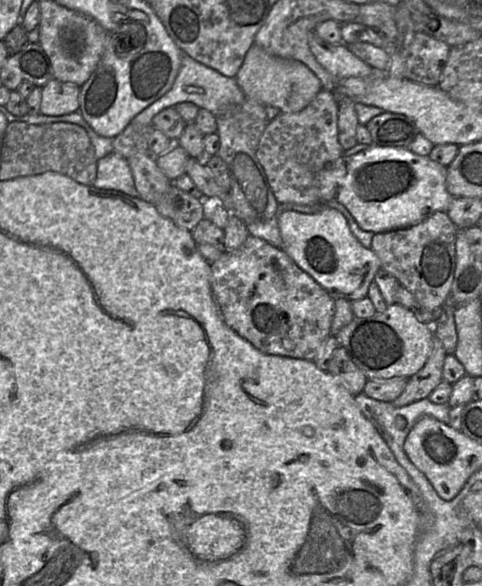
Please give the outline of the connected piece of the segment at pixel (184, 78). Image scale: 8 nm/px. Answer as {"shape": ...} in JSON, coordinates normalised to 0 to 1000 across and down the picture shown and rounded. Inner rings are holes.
{"shape":[[[380,90],[376,111],[357,148],[338,164],[320,172],[297,189],[284,195],[272,206],[276,217],[311,215],[317,200],[338,186],[363,181],[378,174],[398,174],[417,186],[440,191],[446,198],[456,191],[459,183],[500,181],[508,162],[494,147],[485,131],[461,128],[446,118],[429,114],[392,94]]]}

